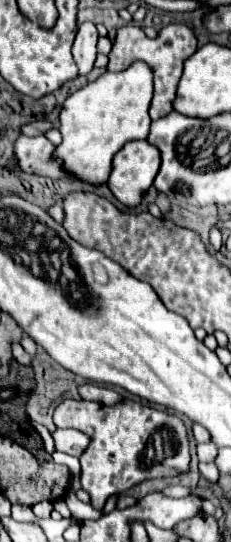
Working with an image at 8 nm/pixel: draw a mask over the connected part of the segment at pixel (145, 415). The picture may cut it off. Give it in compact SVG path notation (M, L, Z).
M64 400L54 412L54 422L58 428L82 430L92 440L80 456L80 468L82 488L90 494L90 504L94 508L104 508L112 494L130 490L138 480L168 478L188 470L190 452L182 420L150 406L132 400L122 400L116 406L88 400Z

